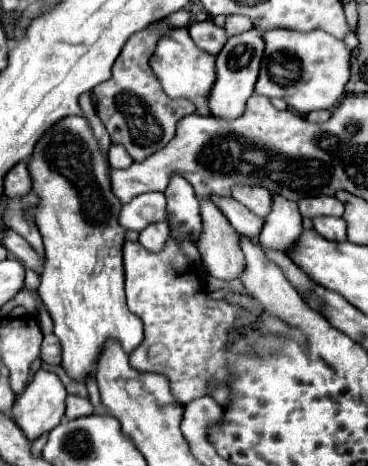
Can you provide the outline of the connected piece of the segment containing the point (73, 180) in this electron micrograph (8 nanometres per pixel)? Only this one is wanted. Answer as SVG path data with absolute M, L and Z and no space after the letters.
M63 118L53 128L49 128L37 142L31 156L29 172L33 178L33 192L39 196L39 204L31 210L43 242L45 242L45 268L41 272L41 286L37 288L45 308L49 310L55 336L63 346L63 370L69 378L85 382L95 374L95 362L107 340L115 340L121 348L131 354L143 338L143 322L129 312L123 292L123 236L125 228L119 226L121 202L113 196L109 186L109 164L105 154L101 154L97 140L85 118Z

